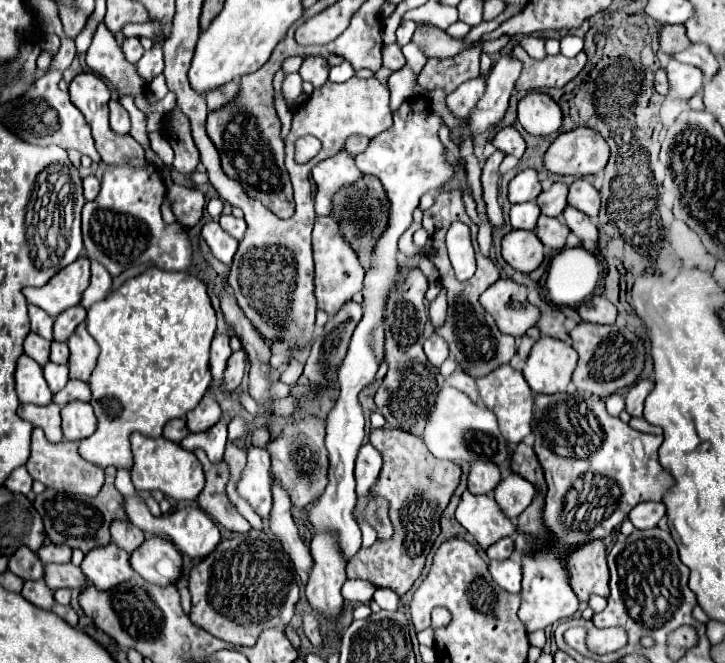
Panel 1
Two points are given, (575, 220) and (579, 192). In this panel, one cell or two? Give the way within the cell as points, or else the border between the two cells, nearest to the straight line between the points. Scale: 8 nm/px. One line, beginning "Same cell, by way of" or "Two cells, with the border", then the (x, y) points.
Two cells, with the border (567, 205), (573, 206), (576, 210), (581, 210), (586, 216), (596, 220)

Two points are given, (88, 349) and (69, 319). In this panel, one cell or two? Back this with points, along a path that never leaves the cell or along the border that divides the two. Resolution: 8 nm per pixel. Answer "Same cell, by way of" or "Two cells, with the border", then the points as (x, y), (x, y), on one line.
Two cells, with the border (66, 343), (68, 341), (68, 338), (70, 338), (70, 336), (76, 331), (76, 328), (80, 324), (86, 322)

